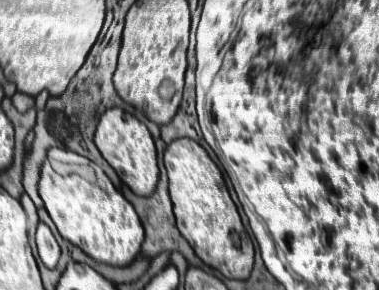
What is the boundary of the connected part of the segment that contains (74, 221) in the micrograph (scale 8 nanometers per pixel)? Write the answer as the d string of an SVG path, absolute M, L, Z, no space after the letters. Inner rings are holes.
M51 149L41 167L39 195L45 203L47 213L57 225L59 235L77 245L97 263L105 263L111 267L127 267L139 257L145 239L143 225L133 205L113 187L111 179L97 163L69 149ZM79 169L93 169L93 181L81 175Z

